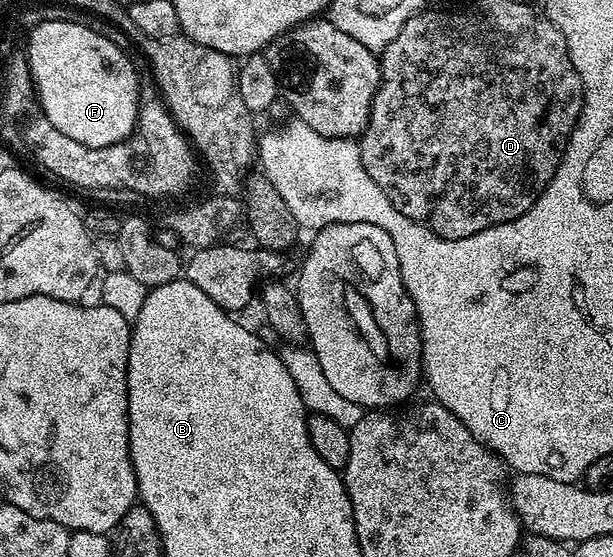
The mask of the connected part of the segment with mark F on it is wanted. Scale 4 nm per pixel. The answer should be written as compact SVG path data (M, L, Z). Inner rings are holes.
M41 22L26 34L25 46L28 63L32 71L37 101L42 116L47 118L52 129L77 139L85 147L109 147L124 144L127 136L136 132L139 123L139 81L140 70L136 69L132 58L121 47L105 39L96 31L91 31L73 22Z

